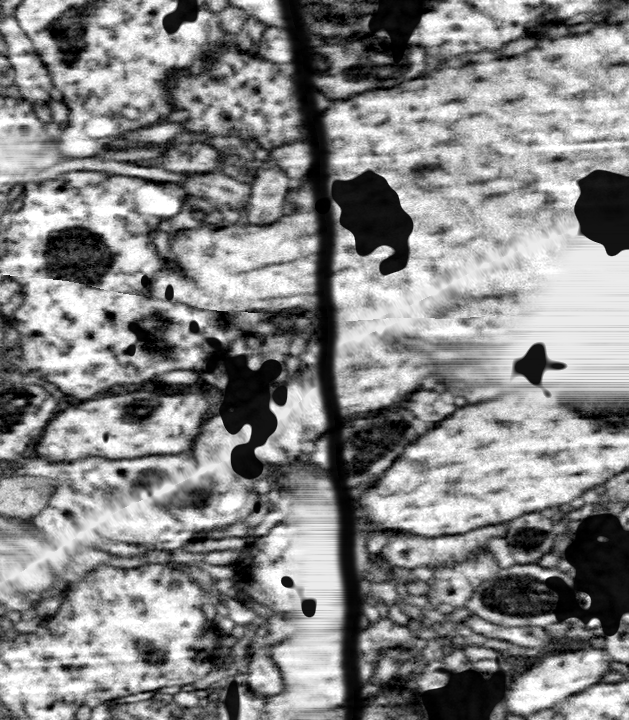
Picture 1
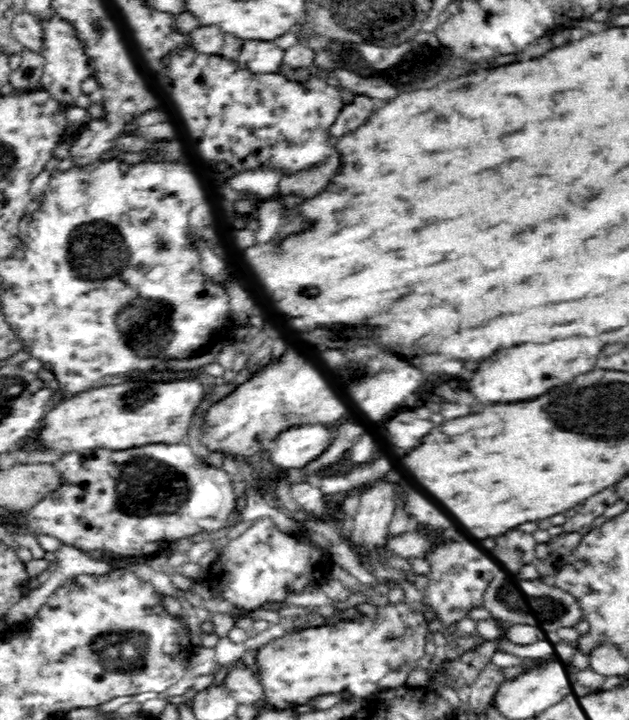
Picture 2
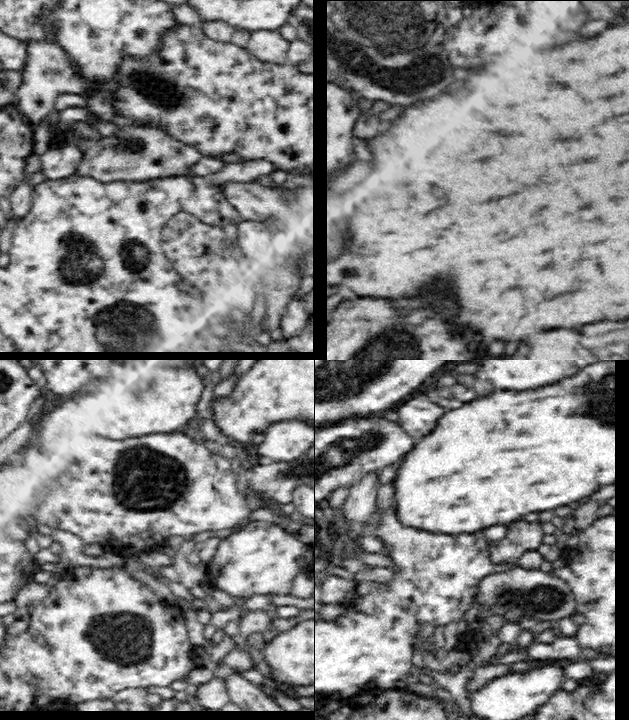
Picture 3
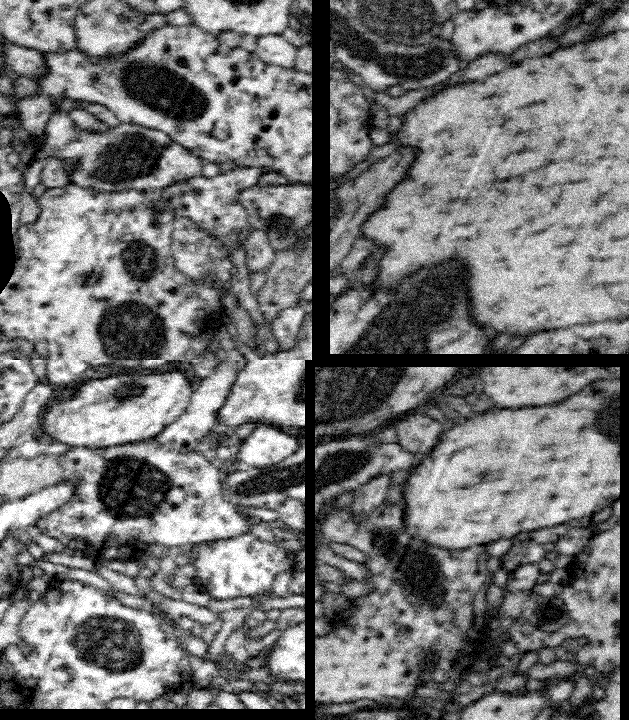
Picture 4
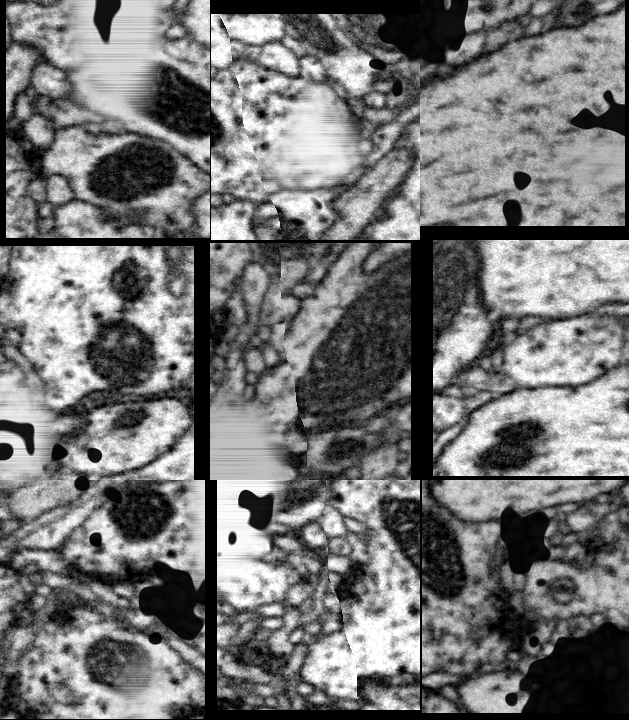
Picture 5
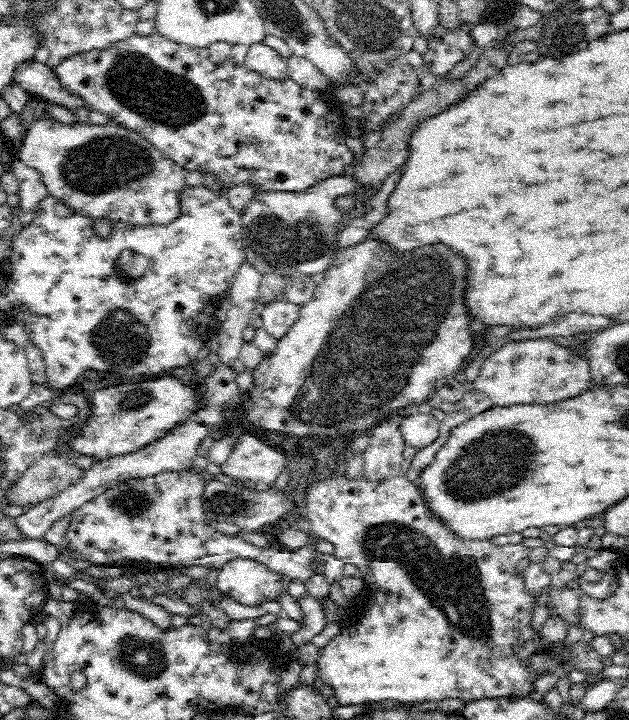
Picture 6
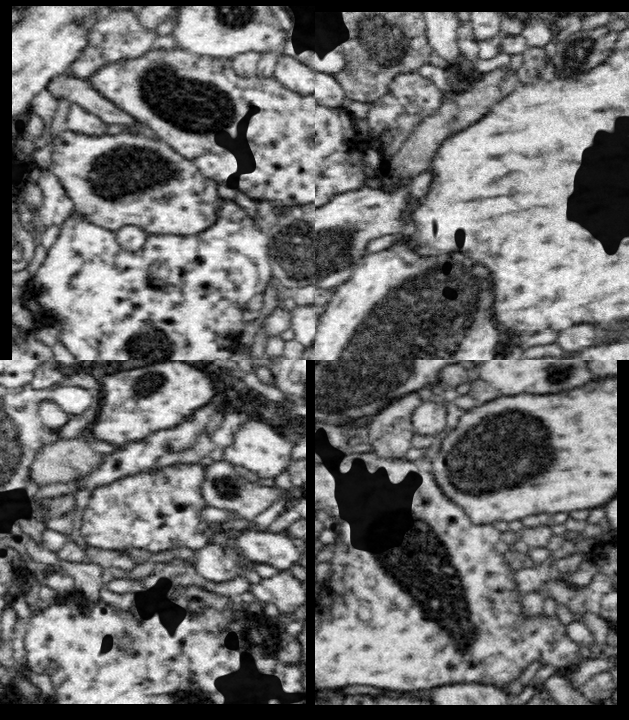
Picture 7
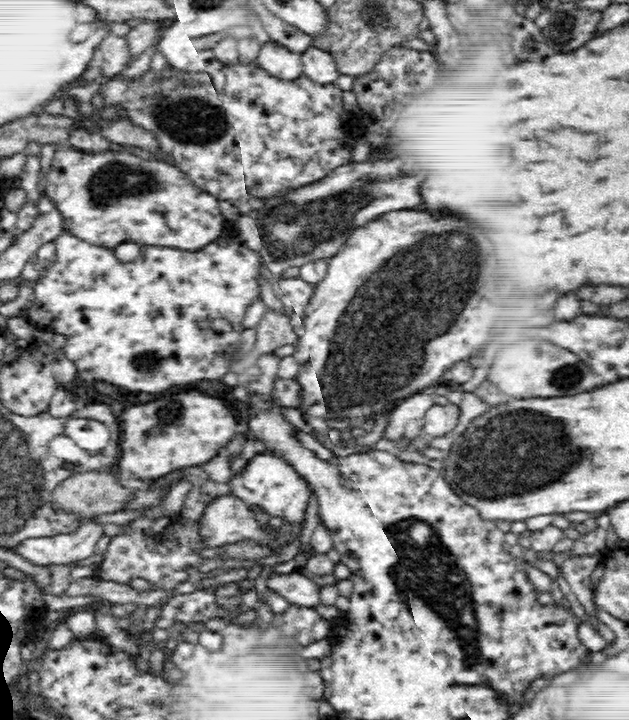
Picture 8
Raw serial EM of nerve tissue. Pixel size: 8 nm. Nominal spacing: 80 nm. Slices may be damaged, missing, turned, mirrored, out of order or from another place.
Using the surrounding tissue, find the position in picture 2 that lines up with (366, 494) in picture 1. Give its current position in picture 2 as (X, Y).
(382, 485)

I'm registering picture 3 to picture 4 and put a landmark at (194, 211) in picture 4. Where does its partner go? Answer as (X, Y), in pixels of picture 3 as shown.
(188, 210)

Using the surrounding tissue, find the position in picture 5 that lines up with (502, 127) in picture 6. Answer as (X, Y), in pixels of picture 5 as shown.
(511, 102)

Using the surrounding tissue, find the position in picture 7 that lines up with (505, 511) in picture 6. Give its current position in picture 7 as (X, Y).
(508, 496)

